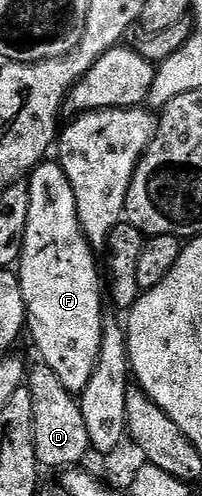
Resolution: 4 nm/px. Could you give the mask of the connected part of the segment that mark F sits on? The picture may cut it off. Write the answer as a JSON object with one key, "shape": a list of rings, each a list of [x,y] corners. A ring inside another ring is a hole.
{"shape":[[[43,160],[30,171],[28,175],[28,185],[30,187],[30,195],[28,196],[28,228],[24,232],[24,248],[22,249],[22,259],[18,262],[16,273],[20,280],[20,288],[24,292],[24,300],[26,301],[26,330],[28,338],[34,341],[34,346],[38,349],[41,365],[52,368],[52,372],[56,372],[60,384],[64,384],[64,388],[68,388],[68,392],[74,395],[81,395],[84,388],[88,388],[88,380],[92,380],[92,372],[96,372],[96,360],[100,356],[100,348],[102,347],[102,324],[104,315],[102,315],[102,298],[104,302],[104,278],[100,273],[100,262],[94,259],[95,249],[84,236],[84,232],[78,226],[78,213],[76,212],[76,196],[72,192],[72,184],[68,184],[68,176],[64,176],[64,168],[59,166],[57,161]]]}

